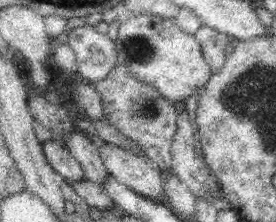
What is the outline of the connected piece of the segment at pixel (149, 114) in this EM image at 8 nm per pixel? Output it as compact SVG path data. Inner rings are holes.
M116 65L105 78L92 85L101 95L103 117L128 139L132 139L162 173L169 173L172 165L170 148L177 130L178 112L175 105L160 97L154 88L134 78L128 67L122 65Z

